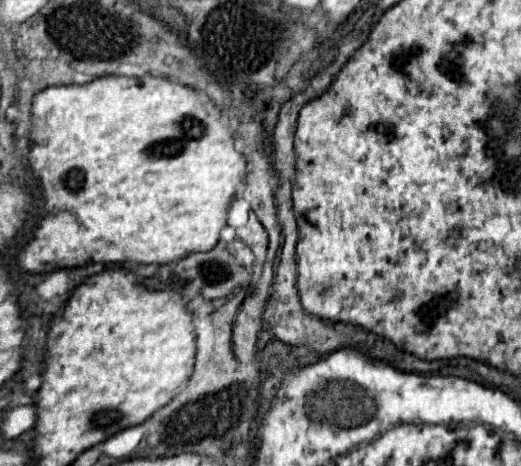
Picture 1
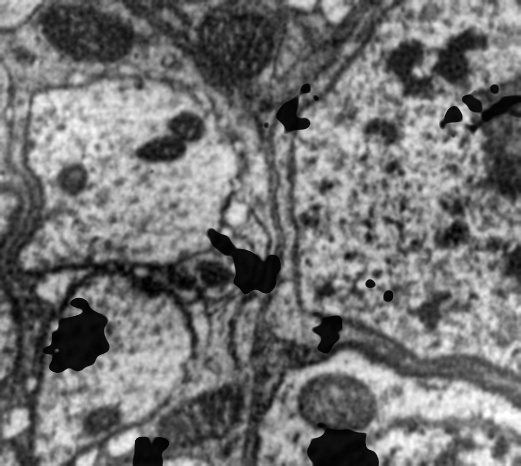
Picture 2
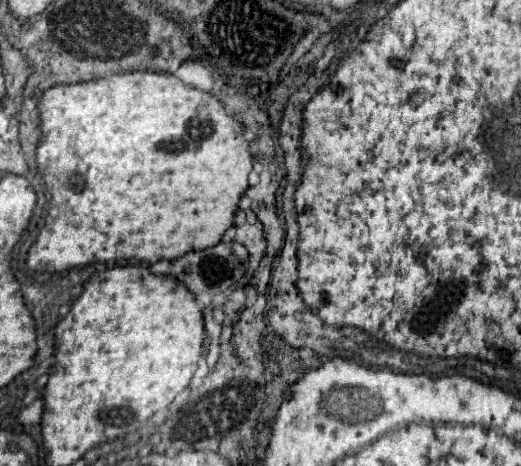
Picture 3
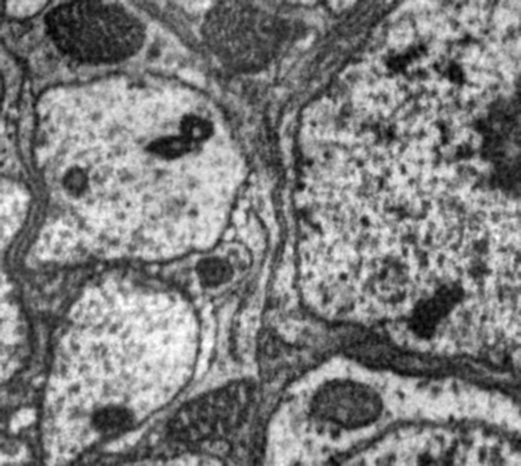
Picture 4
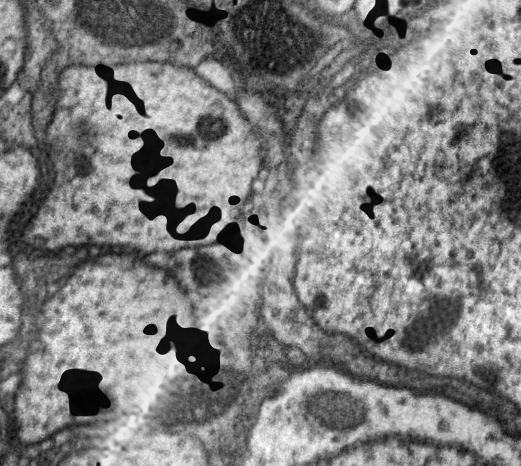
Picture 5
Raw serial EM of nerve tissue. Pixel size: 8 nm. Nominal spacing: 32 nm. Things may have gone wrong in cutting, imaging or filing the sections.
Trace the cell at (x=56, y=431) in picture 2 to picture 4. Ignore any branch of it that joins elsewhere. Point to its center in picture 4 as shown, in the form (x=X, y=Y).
(x=125, y=348)

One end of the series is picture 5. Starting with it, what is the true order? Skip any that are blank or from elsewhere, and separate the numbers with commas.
5, 3, 4, 1, 2

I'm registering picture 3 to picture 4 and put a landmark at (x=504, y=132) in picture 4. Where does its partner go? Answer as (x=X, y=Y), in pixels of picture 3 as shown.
(x=504, y=132)

